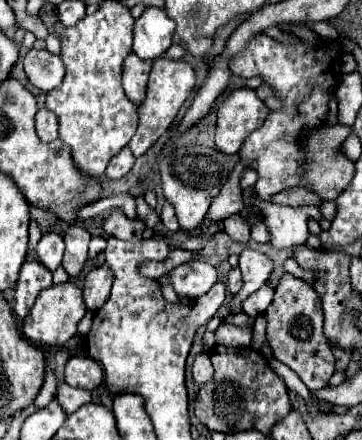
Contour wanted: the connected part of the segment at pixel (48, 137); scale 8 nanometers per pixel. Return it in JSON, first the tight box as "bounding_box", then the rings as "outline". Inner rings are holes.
{"bounding_box":[36,108,58,142],"outline":[[[40,108],[36,112],[36,132],[40,140],[44,142],[56,140],[58,138],[58,116],[48,108]]]}

